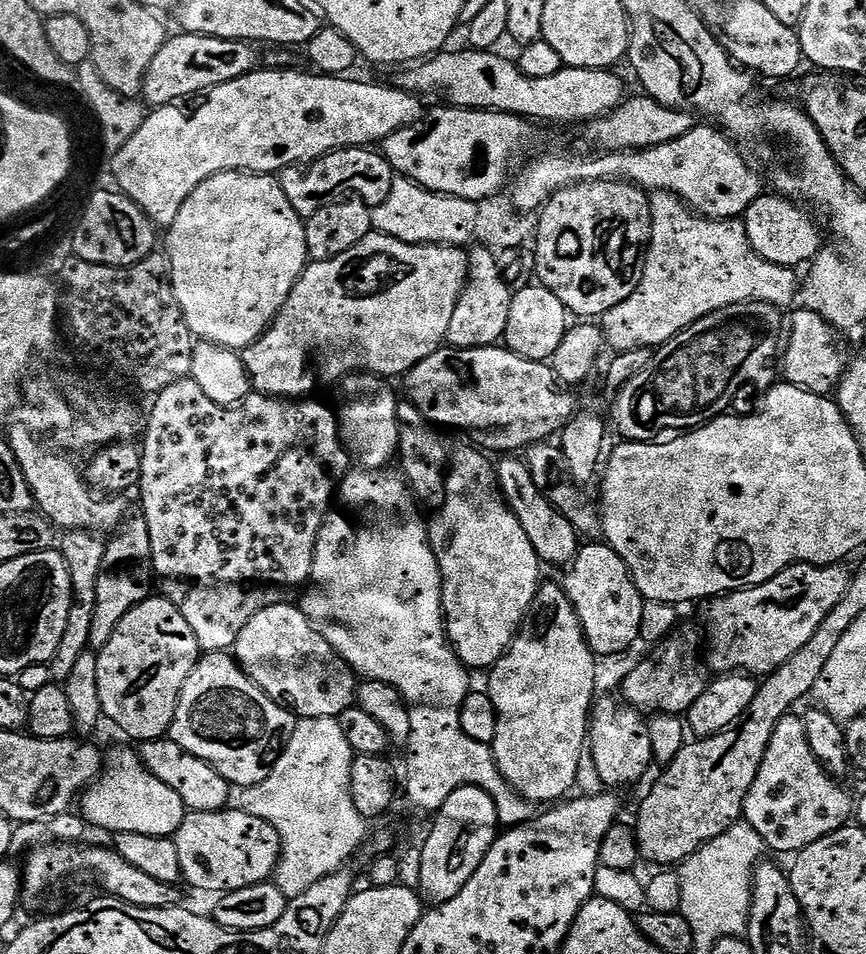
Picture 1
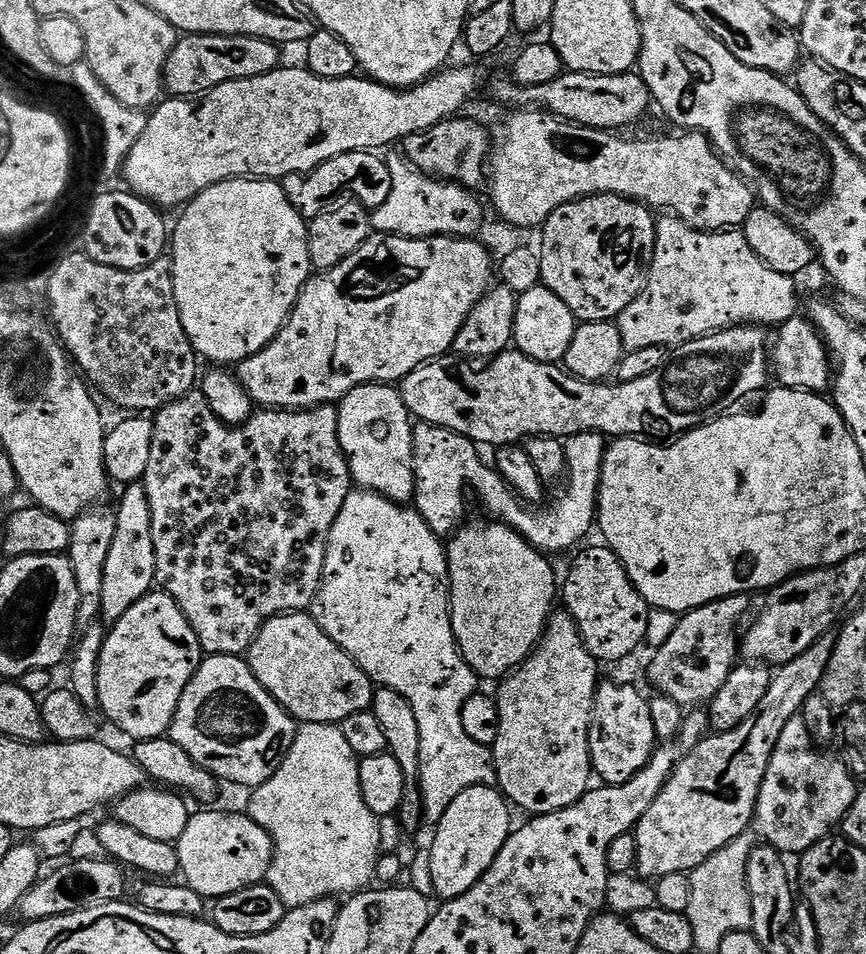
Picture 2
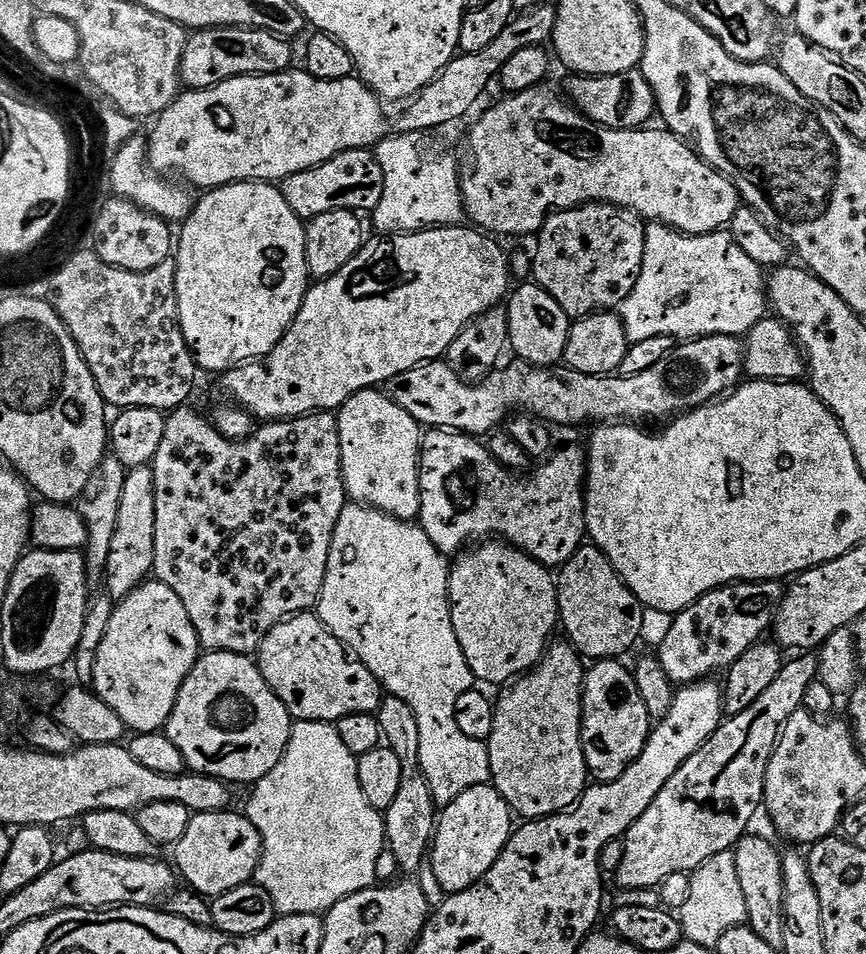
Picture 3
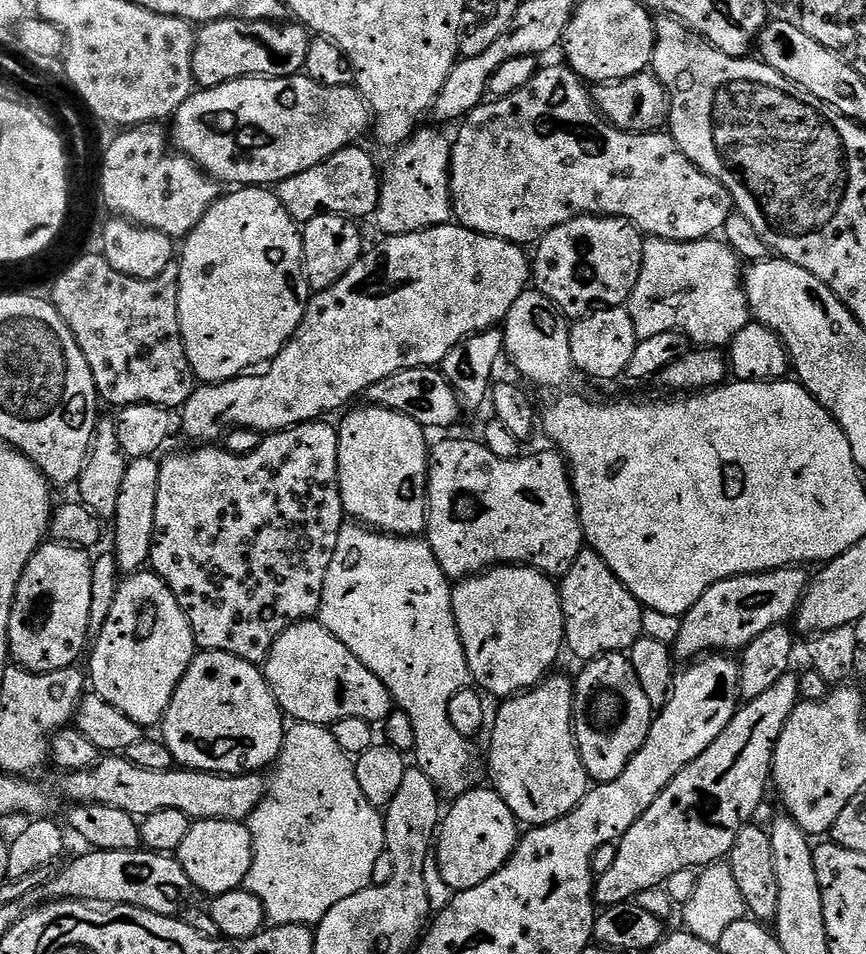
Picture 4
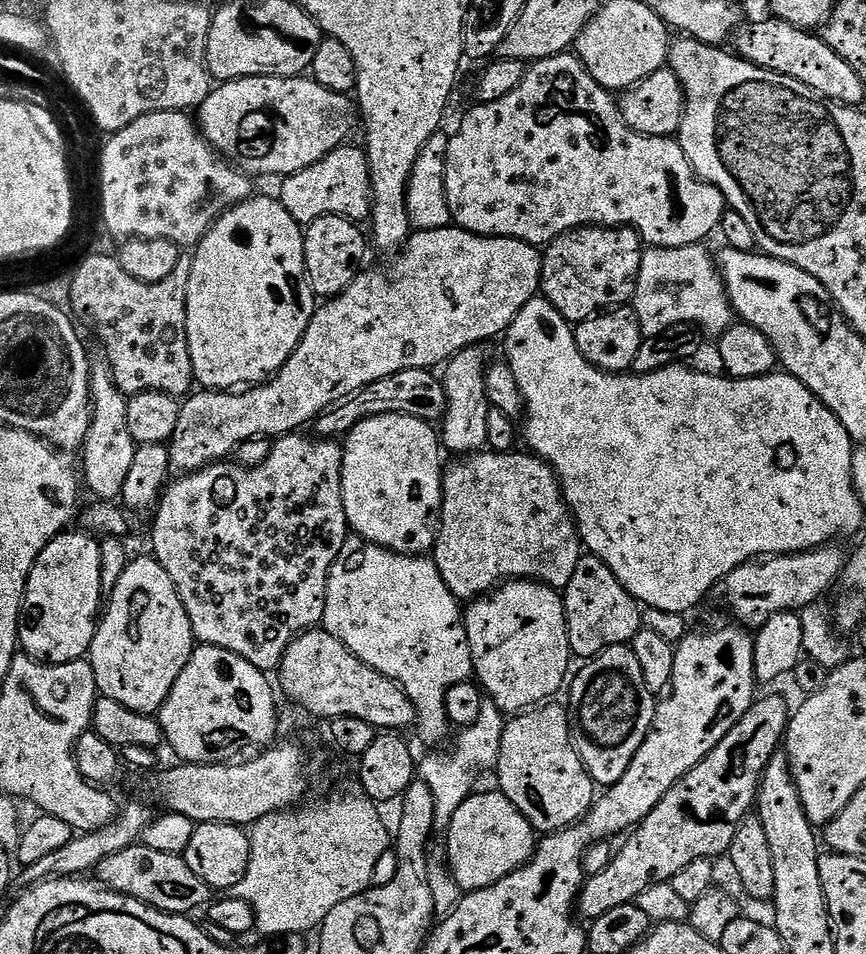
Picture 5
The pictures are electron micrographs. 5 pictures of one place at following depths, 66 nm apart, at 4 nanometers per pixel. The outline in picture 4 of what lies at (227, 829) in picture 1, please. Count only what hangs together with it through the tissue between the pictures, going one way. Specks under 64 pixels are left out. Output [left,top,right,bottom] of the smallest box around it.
[178,820,252,898]

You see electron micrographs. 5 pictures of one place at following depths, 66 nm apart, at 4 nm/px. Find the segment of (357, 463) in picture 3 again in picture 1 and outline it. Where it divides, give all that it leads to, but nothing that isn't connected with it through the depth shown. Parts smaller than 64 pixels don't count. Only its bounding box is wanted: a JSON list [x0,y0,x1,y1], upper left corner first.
[338,374,400,470]

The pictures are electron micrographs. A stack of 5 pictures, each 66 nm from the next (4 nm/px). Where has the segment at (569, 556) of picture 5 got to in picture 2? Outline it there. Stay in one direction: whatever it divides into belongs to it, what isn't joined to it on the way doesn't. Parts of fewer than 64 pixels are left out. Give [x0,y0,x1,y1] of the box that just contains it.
[412,422,605,554]

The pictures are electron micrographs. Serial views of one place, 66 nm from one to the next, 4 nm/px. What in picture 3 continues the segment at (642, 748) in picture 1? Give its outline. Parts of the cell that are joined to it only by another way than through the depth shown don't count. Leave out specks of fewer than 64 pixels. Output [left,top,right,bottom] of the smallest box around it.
[580,659,650,782]

